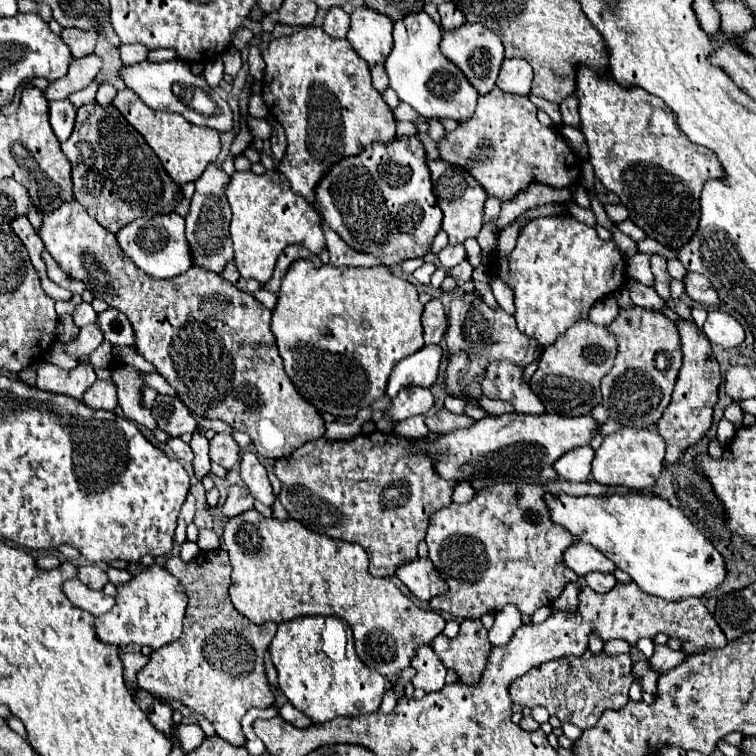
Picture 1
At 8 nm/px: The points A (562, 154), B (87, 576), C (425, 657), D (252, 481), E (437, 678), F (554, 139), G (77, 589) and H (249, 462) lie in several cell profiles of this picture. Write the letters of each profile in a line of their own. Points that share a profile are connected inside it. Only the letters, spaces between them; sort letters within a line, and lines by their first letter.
A F
B
C E
D H
G

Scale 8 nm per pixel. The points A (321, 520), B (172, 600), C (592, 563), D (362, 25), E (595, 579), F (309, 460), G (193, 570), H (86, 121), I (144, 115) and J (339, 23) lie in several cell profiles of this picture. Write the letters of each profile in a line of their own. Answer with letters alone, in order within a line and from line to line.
A F
B
C
D
E
G
H
I
J

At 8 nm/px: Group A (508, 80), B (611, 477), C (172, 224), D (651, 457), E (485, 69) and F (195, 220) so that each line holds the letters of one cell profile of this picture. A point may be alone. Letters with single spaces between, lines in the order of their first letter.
A
B D
C
E
F

